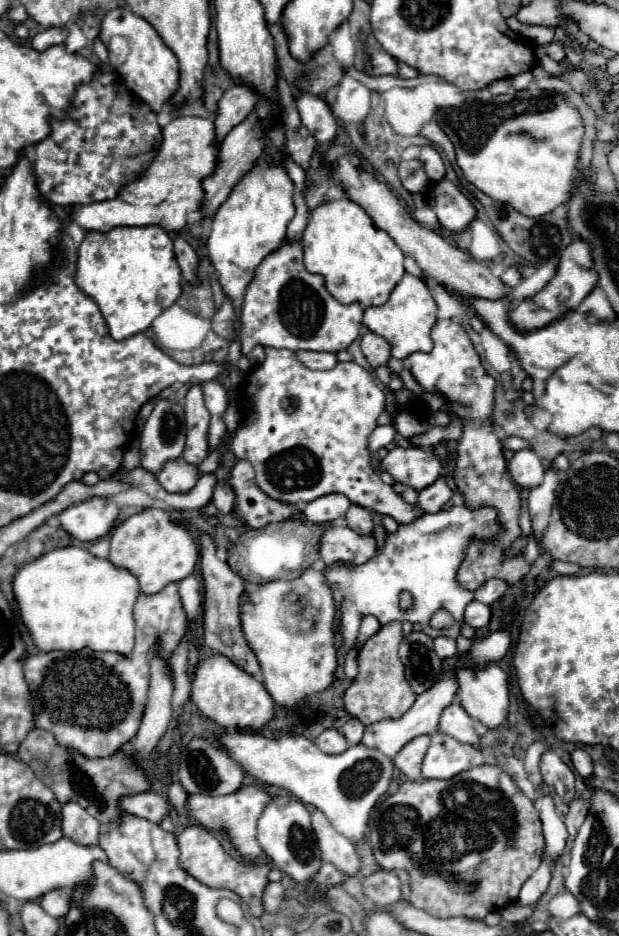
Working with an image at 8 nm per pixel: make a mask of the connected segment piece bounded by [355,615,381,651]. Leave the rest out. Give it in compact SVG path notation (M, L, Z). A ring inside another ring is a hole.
M363 617L363 621L361 621L361 629L359 629L359 635L357 635L357 641L355 641L355 649L359 651L363 645L365 645L365 641L369 639L369 637L373 637L377 631L379 631L379 621L375 619L375 617Z

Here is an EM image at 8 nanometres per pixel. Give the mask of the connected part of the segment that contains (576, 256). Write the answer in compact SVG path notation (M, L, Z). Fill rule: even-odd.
M575 237L567 245L567 249L563 251L555 277L539 293L535 293L535 295L531 295L527 299L519 299L517 303L513 303L509 319L521 331L531 331L531 329L545 327L547 323L559 319L563 313L567 313L571 309L577 309L579 303L597 285L597 281L599 281L599 275L597 275L597 271L593 267L593 247L583 237Z

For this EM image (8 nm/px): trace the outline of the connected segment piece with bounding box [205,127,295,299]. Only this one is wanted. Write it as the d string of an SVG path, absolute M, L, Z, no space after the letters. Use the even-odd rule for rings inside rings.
M279 129L269 133L267 141L269 155L257 163L257 167L247 173L231 191L227 201L213 215L211 233L207 237L207 255L217 271L219 283L227 297L243 299L251 279L255 277L255 269L259 263L277 251L285 243L287 225L295 215L293 205L293 181L287 171L279 165L285 149L285 135ZM275 161L273 165L269 165Z

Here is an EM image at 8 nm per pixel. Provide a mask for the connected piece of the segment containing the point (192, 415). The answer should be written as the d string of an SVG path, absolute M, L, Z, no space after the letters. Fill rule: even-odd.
M195 383L187 391L185 397L185 421L187 421L187 441L183 459L191 465L199 465L207 453L207 427L209 427L209 411L205 407L203 385Z

